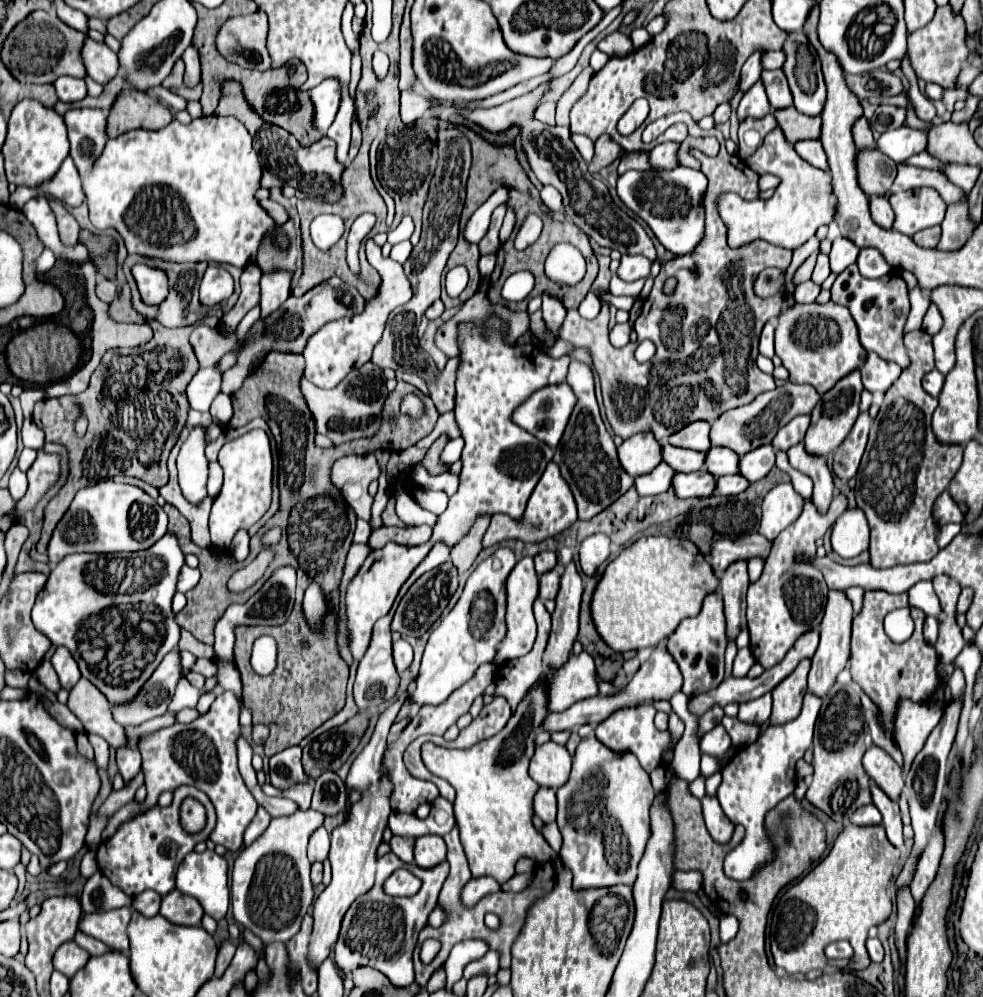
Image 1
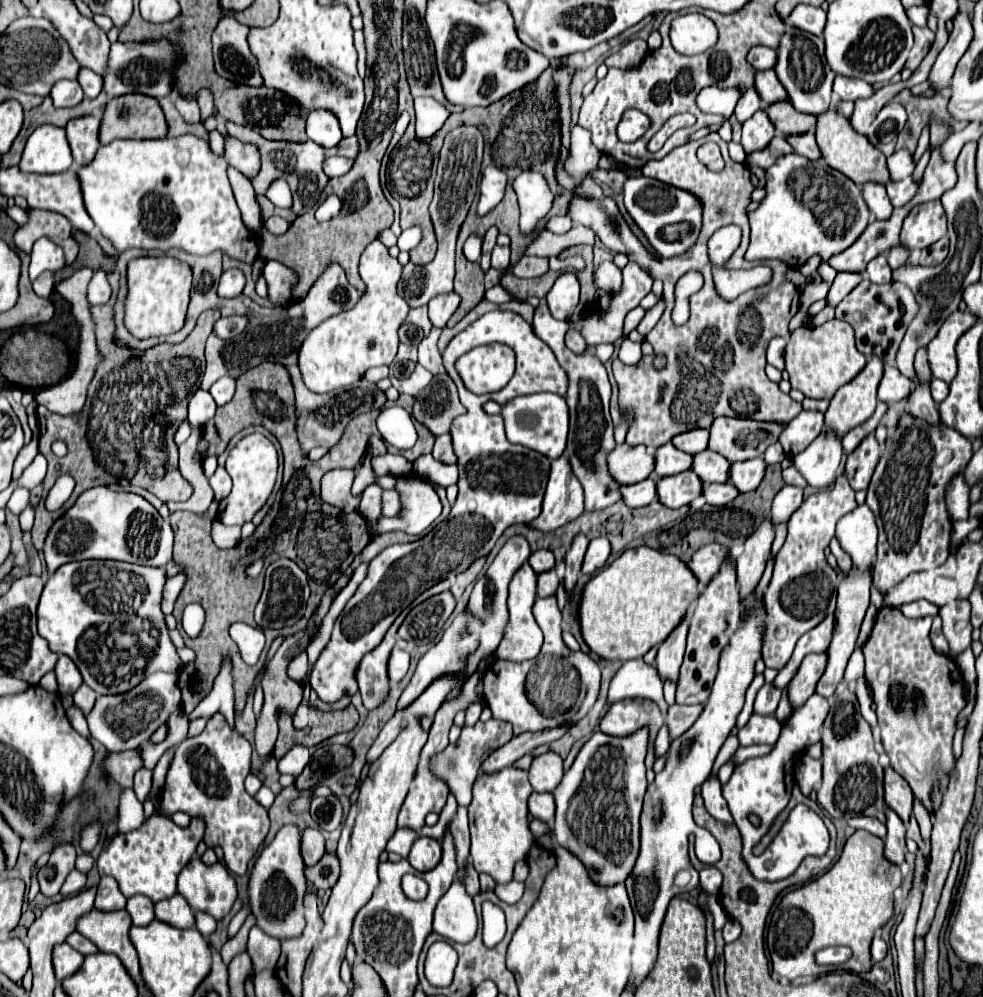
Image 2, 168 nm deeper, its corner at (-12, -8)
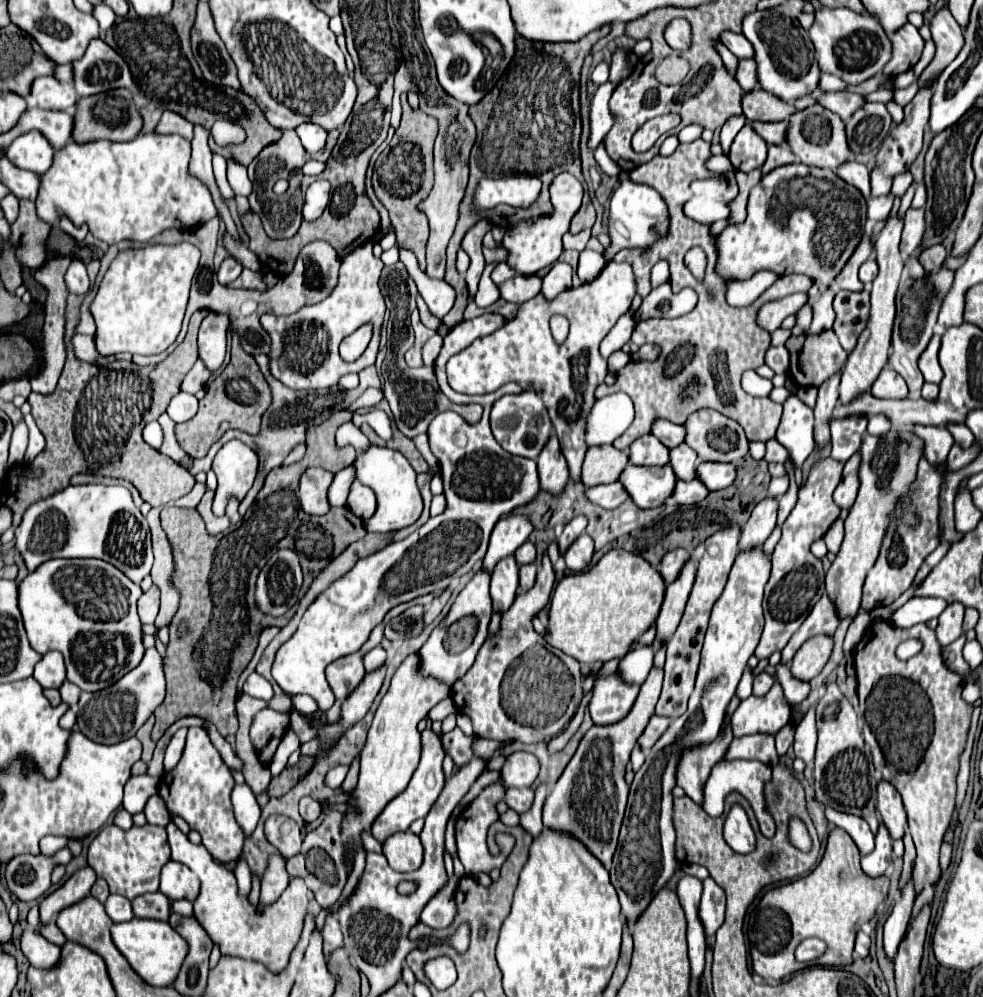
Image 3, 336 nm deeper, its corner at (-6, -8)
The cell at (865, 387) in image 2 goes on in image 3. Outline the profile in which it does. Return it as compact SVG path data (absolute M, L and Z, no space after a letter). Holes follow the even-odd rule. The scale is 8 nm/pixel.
M892 214L886 220L886 226L882 228L882 232L878 234L878 238L874 242L874 252L876 252L876 262L880 266L880 272L874 278L872 288L870 288L870 322L868 322L866 330L860 334L858 344L852 350L852 354L848 356L844 372L842 372L842 382L840 382L840 402L842 404L848 404L858 394L870 390L872 382L878 378L880 370L884 368L884 364L888 360L892 324L894 324L894 314L896 314L894 298L896 298L896 290L898 290L900 272L902 272L902 266L904 266L904 260L902 260L900 250L898 250L902 226L904 226L904 220L898 214Z

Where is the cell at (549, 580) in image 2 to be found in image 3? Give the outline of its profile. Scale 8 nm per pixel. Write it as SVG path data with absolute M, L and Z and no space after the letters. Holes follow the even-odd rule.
M536 564L520 566L520 584L518 584L518 590L520 590L520 592L530 590L530 586L532 586L534 580L536 580L536 572L538 572Z

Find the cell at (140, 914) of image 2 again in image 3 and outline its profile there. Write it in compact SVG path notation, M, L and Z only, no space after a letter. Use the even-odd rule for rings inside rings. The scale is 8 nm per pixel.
M110 894L110 898L104 902L104 908L106 908L106 914L108 914L114 922L126 922L126 920L134 918L130 900L126 900L124 896Z

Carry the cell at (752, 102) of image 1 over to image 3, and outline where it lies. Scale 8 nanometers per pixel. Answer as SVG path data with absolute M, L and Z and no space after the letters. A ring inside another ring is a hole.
M744 126L738 132L738 136L734 138L728 158L734 166L734 170L750 172L764 164L766 152L768 152L766 142L754 130L750 130L750 126Z

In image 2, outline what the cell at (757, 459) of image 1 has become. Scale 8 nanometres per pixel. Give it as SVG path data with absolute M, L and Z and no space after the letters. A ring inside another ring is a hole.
M754 458L754 460L746 460L746 462L734 462L732 468L730 468L730 482L740 492L752 492L764 480L764 470L766 470L764 458Z

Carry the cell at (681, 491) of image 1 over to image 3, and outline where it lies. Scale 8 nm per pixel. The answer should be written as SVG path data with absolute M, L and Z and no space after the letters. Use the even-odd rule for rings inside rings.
M628 464L618 478L628 490L630 500L638 508L656 508L660 506L672 492L676 484L676 476L670 464L664 466L634 466Z

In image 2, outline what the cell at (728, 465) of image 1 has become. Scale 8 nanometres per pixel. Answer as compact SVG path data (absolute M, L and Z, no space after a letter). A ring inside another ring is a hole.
M704 450L694 456L692 470L702 478L702 482L724 484L724 482L728 482L728 466L732 466L732 464L724 456L716 454L712 450Z

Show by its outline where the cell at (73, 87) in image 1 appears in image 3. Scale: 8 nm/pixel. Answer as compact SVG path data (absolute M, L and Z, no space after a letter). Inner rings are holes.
M54 76L36 78L30 86L28 98L38 108L44 108L44 110L66 110L66 108L74 106L78 100L74 86L68 82L60 82Z

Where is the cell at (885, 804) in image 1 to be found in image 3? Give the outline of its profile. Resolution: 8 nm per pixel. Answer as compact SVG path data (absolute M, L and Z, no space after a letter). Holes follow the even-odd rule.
M880 824L880 830L876 834L876 848L874 848L874 852L870 852L868 856L862 858L862 870L870 878L878 878L886 872L890 862L892 862L892 840L890 840L890 834L884 828L884 824Z

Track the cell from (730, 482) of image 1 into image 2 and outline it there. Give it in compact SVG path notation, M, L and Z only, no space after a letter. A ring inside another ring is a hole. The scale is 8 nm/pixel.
M726 482L726 484L704 484L702 496L712 506L726 506L728 502L732 502L732 498L736 498L736 494L740 492L730 482Z

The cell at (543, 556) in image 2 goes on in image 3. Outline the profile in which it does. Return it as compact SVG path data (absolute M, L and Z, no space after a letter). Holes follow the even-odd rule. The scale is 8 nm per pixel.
M530 540L524 542L524 544L514 552L514 558L516 558L518 564L530 564L530 562L534 562L534 558L536 558L536 548L534 548L534 544L532 544Z

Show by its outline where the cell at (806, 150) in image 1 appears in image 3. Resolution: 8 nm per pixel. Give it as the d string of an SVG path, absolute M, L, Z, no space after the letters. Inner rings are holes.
M748 122L768 144L784 144L788 122Z

